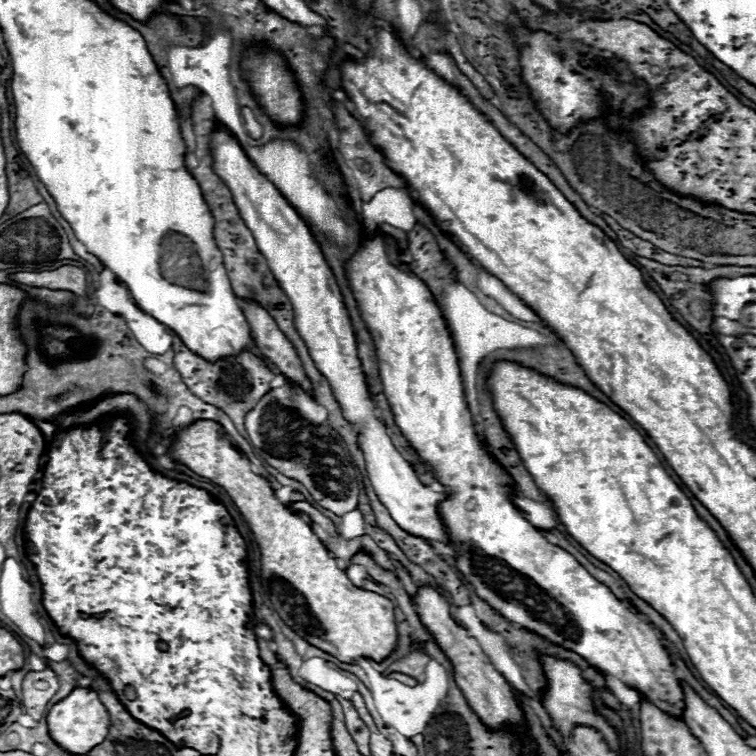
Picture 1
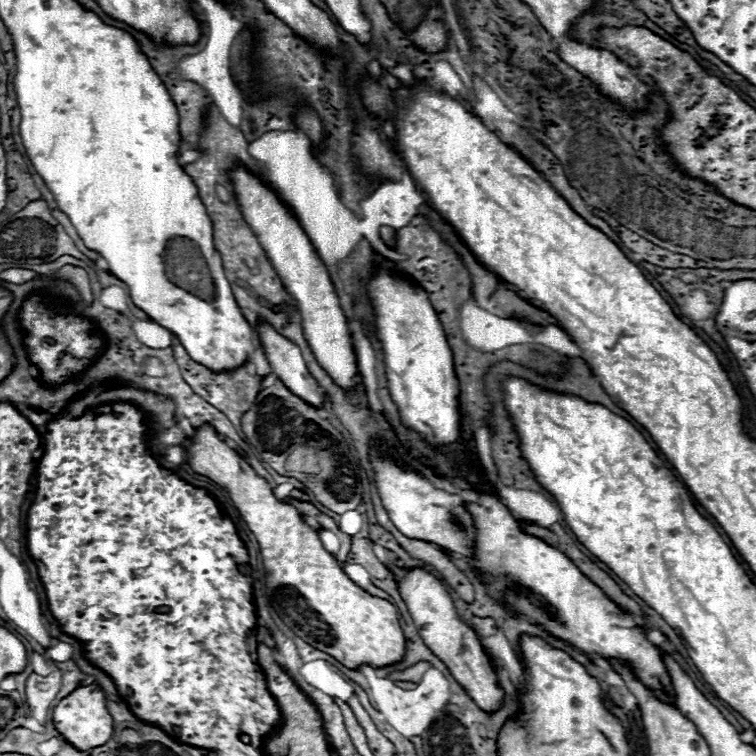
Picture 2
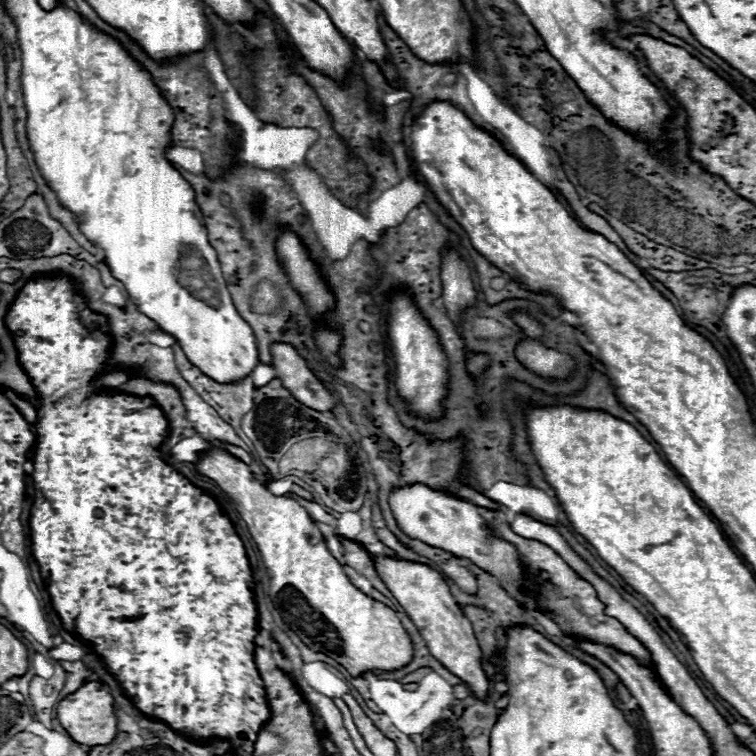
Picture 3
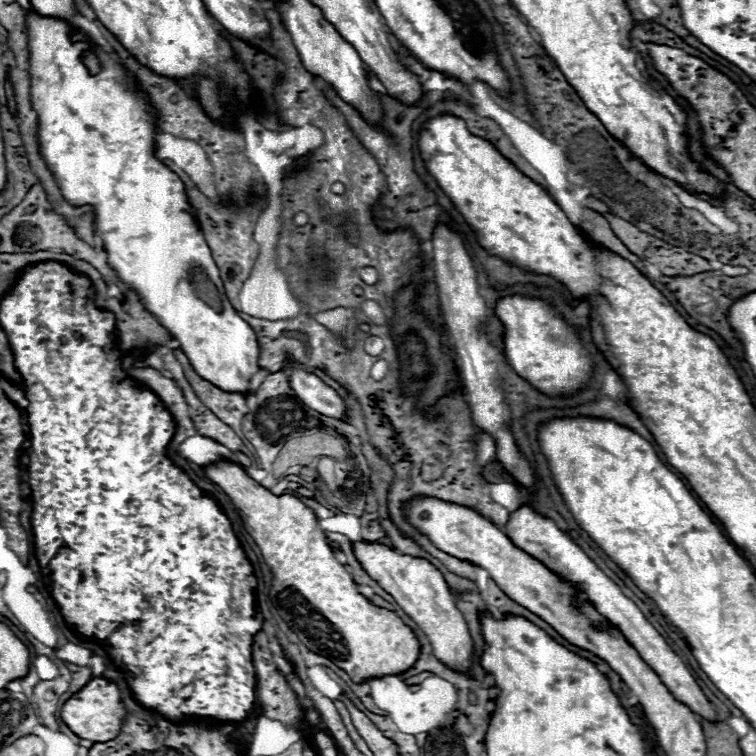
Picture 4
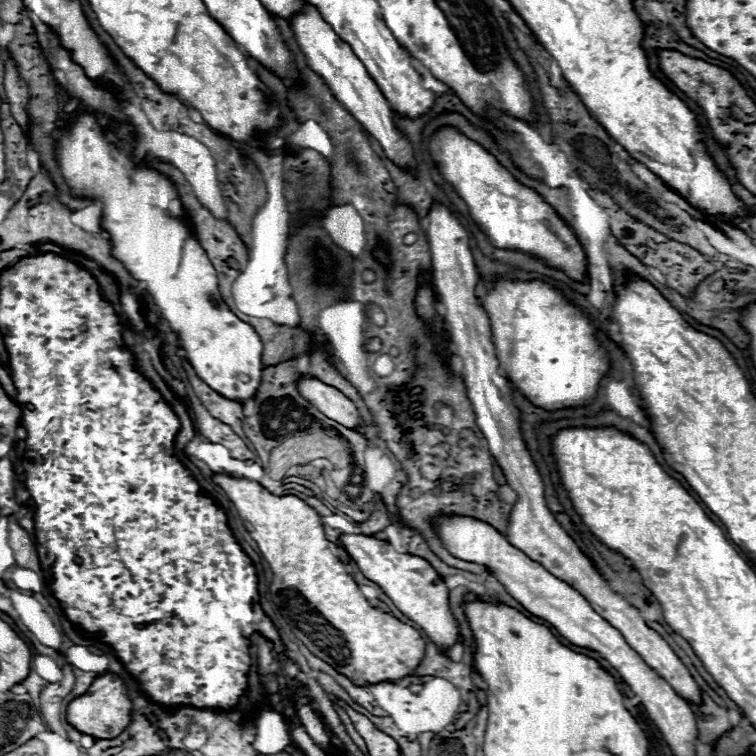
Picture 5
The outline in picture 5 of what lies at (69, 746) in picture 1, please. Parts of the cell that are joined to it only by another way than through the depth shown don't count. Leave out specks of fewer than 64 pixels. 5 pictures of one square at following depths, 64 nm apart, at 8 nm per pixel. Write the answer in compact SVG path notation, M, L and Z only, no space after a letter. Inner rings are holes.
M106 672L104 676L100 674L86 694L74 698L68 704L68 722L74 724L80 732L90 734L94 738L116 738L120 732L124 732L132 720L132 700L128 698L128 690L124 686L124 680L118 674Z

